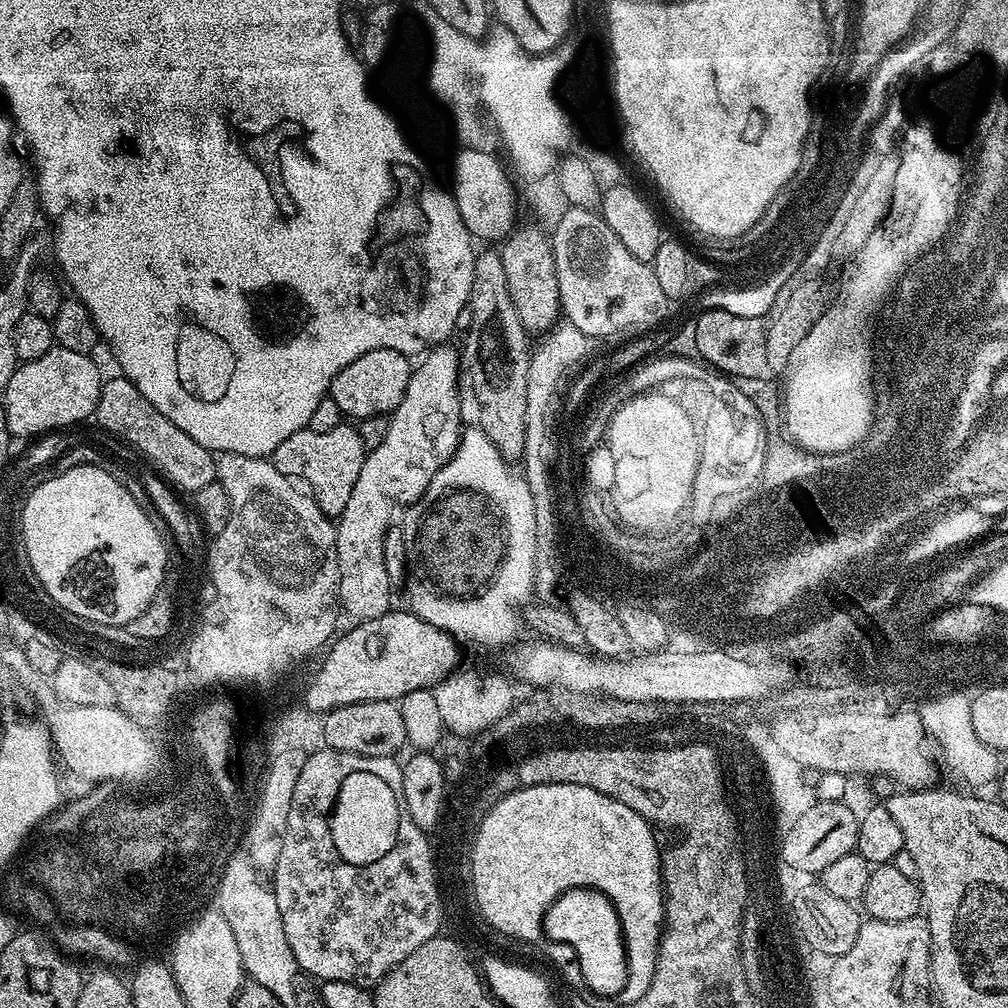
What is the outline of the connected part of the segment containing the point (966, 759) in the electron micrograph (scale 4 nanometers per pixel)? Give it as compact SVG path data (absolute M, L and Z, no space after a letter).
M957 690L949 692L945 696L936 700L927 701L919 709L920 720L924 723L925 733L940 747L940 752L944 755L944 764L948 767L948 772L956 780L961 780L964 785L972 790L980 790L983 784L988 784L997 779L998 767L996 768L997 753L986 747L974 734L974 721L966 710L966 696L963 691Z

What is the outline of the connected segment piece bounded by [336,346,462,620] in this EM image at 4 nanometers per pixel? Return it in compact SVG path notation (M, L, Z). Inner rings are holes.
M437 346L423 357L419 365L415 365L402 402L391 413L386 430L386 438L377 448L371 449L364 457L362 474L358 474L358 482L354 482L354 491L350 493L350 502L346 502L346 510L338 517L336 524L337 558L343 564L342 586L360 586L364 608L362 614L372 614L372 620L390 611L388 604L394 595L386 574L386 562L383 558L384 535L394 524L392 515L396 508L407 509L420 499L420 495L430 486L434 474L452 459L452 455L460 449L462 423L460 424L460 392L456 387L462 380L462 356L449 346Z

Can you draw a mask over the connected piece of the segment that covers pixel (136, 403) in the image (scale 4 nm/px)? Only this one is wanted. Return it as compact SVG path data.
M123 374L115 375L109 380L107 377L100 385L94 420L97 420L110 435L124 440L124 444L128 446L135 440L160 440L160 466L172 477L172 488L181 493L194 494L202 490L202 486L217 483L217 457L198 442L194 442L194 438L186 434L186 430L178 430L178 426L174 426L174 422L170 422L166 414L160 413L150 404L142 390L134 386L134 382L127 380Z

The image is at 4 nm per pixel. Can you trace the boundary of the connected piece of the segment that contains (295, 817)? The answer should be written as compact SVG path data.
M325 746L308 757L306 766L302 766L302 774L298 774L298 782L294 782L294 796L290 798L286 828L280 839L278 862L276 871L270 876L270 887L276 895L278 914L282 914L282 930L296 959L297 969L301 973L309 972L317 976L320 982L337 980L371 989L380 983L380 979L391 968L398 966L398 962L410 958L410 954L414 954L414 950L419 947L435 941L442 928L441 892L436 885L436 872L429 864L428 848L413 820L408 817L404 819L400 832L390 838L388 850L377 848L378 853L382 854L382 862L376 862L370 868L342 868L338 862L340 856L330 850L330 842L340 833L340 828L339 825L324 824L324 800L340 801L340 780L344 774L354 776L358 774L356 768L370 764L389 764L392 760L390 756L370 758L336 752Z

